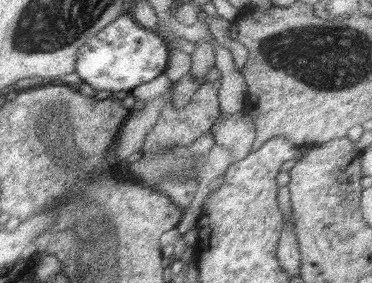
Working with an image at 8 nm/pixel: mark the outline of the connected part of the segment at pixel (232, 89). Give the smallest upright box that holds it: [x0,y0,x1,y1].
[214,42,248,114]

